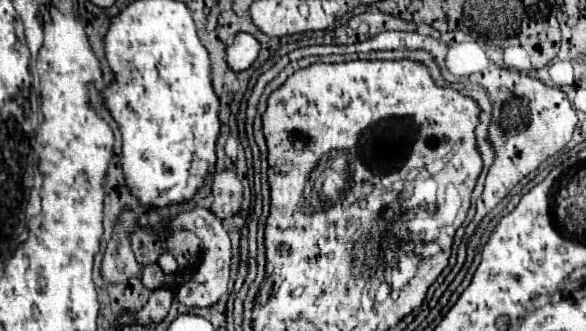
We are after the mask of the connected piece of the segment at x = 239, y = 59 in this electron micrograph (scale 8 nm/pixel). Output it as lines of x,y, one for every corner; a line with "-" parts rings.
239,33
233,45
227,49
227,63
235,71
245,71
257,59
259,51
261,51
261,43
253,35

